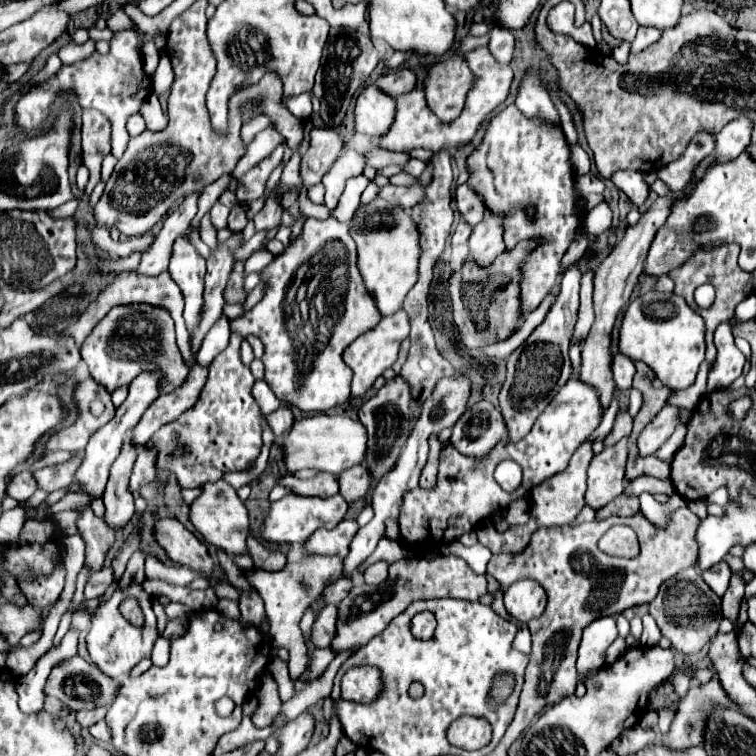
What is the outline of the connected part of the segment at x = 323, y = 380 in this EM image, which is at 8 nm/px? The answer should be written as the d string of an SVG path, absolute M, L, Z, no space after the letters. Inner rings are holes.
M305 221L301 235L291 241L283 253L275 255L261 273L261 283L265 283L263 299L243 315L241 321L233 321L231 329L239 335L253 333L265 345L265 381L273 393L303 411L317 409L329 411L349 399L351 373L343 361L343 351L361 333L373 329L381 319L381 313L369 297L361 273L357 269L357 247L349 235L349 225L341 221Z

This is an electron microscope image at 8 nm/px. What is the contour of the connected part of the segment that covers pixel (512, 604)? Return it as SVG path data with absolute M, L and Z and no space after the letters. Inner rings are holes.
M533 579L517 581L505 589L505 607L519 623L527 623L539 617L545 611L545 605L547 605L547 593Z

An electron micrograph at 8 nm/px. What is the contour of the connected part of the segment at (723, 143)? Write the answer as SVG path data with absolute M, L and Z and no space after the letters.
M739 117L731 123L727 123L719 135L715 135L715 161L713 163L725 163L737 159L751 141L751 131L753 125L745 119Z

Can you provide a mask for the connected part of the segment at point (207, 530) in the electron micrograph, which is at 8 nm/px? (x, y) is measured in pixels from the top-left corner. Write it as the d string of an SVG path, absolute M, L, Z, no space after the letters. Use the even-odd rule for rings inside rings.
M225 481L205 483L203 493L191 503L191 523L207 543L213 547L221 547L229 555L247 553L247 537L249 537L249 513L245 503L237 497L235 489Z

